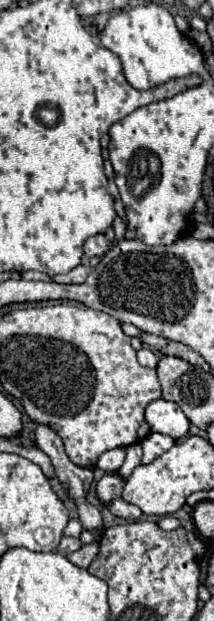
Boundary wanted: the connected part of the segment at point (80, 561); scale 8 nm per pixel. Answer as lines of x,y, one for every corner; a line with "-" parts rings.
88,544
88,546
82,546
78,552
68,554
66,558
78,568
88,568
90,562
96,558
96,554
98,554
98,544

